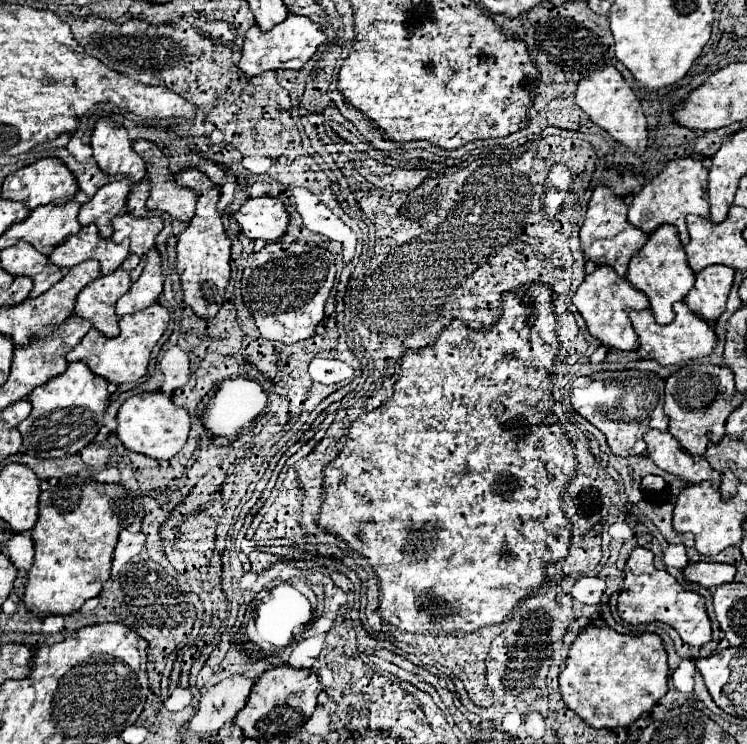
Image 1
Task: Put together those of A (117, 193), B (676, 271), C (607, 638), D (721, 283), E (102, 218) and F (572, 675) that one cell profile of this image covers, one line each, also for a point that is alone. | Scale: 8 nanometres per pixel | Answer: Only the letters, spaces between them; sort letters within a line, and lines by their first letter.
A E
B
C F
D

